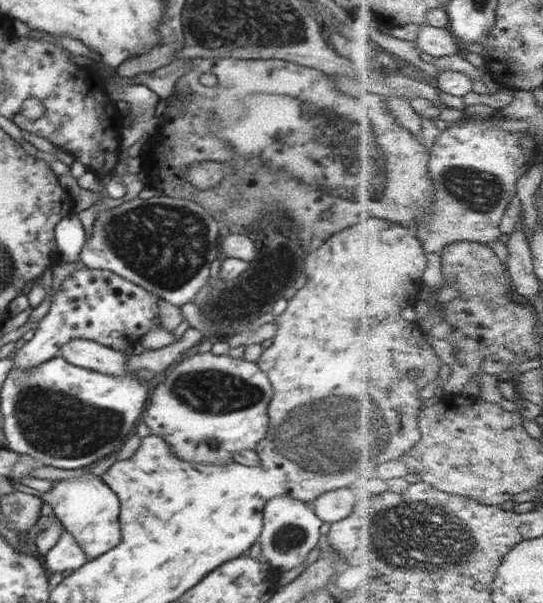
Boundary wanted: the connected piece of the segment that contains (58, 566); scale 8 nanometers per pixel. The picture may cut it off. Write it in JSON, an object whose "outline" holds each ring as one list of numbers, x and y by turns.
{"outline":[[64,531,59,541,45,554,45,569,51,572,63,572,65,570,77,570,88,563,86,553,75,541,75,538]]}

